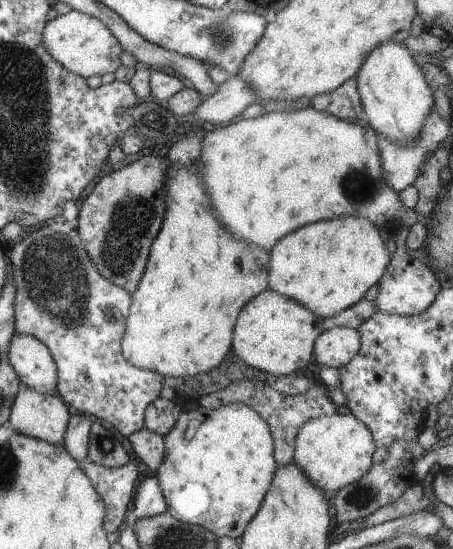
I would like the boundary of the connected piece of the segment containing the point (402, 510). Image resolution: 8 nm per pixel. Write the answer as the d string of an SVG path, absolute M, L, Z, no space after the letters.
M416 481L403 492L400 492L399 496L392 503L382 506L363 519L357 519L356 521L363 522L362 528L367 528L374 524L380 524L400 516L408 515L430 505L430 502L422 494L421 484Z

